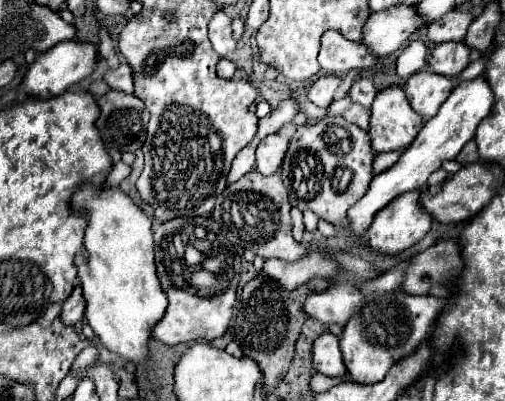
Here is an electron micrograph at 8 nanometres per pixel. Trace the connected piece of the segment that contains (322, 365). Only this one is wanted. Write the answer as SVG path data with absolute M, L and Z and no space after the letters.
M322 333L312 345L312 365L318 373L328 377L342 377L346 373L338 337L332 333Z

